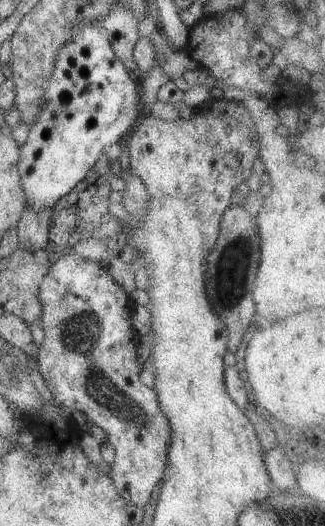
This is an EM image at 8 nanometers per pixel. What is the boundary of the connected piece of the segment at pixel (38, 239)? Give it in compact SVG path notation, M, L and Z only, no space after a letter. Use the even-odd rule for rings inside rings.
M28 206L23 209L16 229L19 247L26 247L26 249L40 247L46 250L51 213L50 208L37 212L32 211Z

